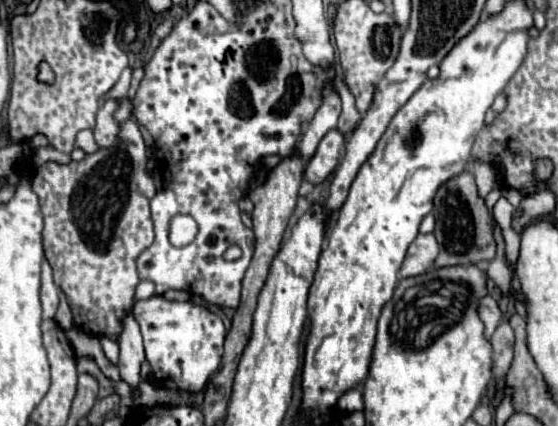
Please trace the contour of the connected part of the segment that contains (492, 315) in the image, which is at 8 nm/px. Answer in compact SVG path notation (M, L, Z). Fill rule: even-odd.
M484 296L478 304L478 314L480 314L480 320L484 322L484 336L486 340L490 340L498 322L502 322L502 314L500 314L496 300L492 296Z

